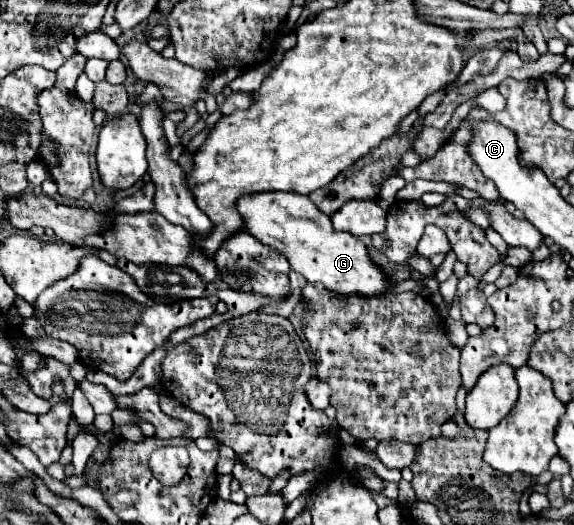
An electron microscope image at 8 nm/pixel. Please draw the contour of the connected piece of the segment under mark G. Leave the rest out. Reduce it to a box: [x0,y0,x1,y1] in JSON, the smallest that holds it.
[235,192,389,296]

